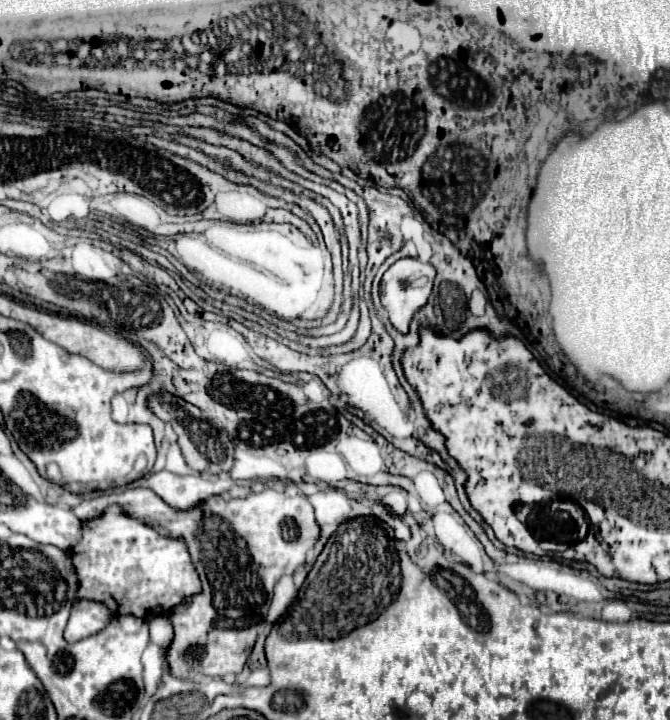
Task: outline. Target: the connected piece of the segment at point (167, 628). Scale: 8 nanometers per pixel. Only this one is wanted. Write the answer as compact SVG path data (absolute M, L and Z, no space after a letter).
M157 616L149 620L149 636L151 642L157 644L161 648L161 654L165 656L167 648L171 646L171 638L173 638L173 626L169 622L167 616Z

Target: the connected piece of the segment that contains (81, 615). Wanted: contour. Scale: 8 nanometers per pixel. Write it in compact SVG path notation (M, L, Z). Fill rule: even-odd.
M77 600L71 608L71 618L65 628L65 640L77 642L97 634L109 624L109 612L101 602Z

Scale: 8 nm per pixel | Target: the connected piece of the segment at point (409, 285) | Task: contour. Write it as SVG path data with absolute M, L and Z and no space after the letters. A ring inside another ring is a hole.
M403 258L397 260L385 274L381 280L381 304L389 314L391 324L401 332L407 334L409 332L409 324L415 316L415 312L419 308L423 308L431 296L433 290L433 278L435 278L435 270L431 264L415 260L415 258Z

